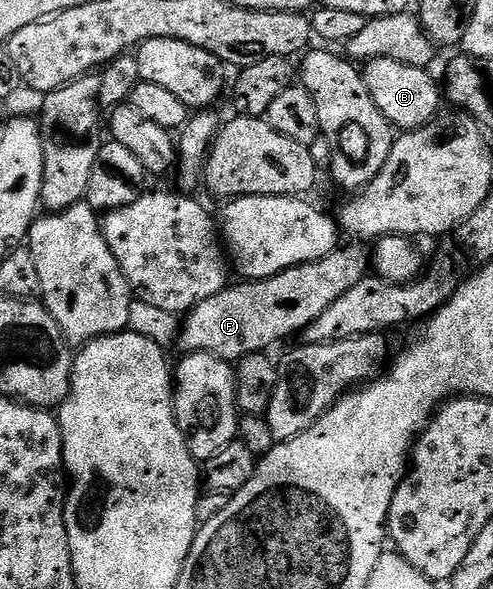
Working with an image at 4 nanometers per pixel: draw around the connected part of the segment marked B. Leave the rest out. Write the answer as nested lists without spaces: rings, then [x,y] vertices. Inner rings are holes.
[[[371,59],[362,71],[362,80],[368,85],[368,93],[372,93],[372,101],[376,101],[376,109],[384,113],[384,117],[395,128],[402,131],[414,131],[427,123],[435,122],[438,106],[444,103],[444,95],[434,84],[429,70],[412,65],[404,65],[400,61],[387,59]]]

